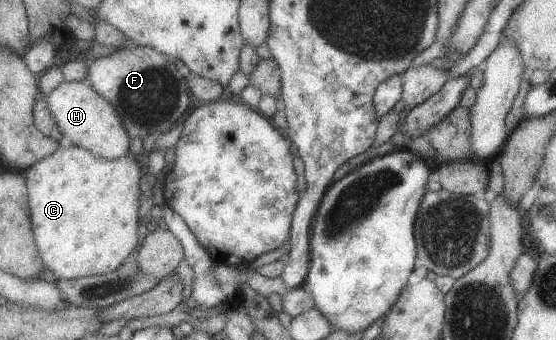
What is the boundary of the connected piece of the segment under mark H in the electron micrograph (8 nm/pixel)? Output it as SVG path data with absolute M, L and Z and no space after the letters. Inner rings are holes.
M63 81L49 95L36 102L35 121L44 135L61 143L71 143L92 151L104 159L120 159L130 154L130 133L116 107L104 99L92 84L85 81Z

